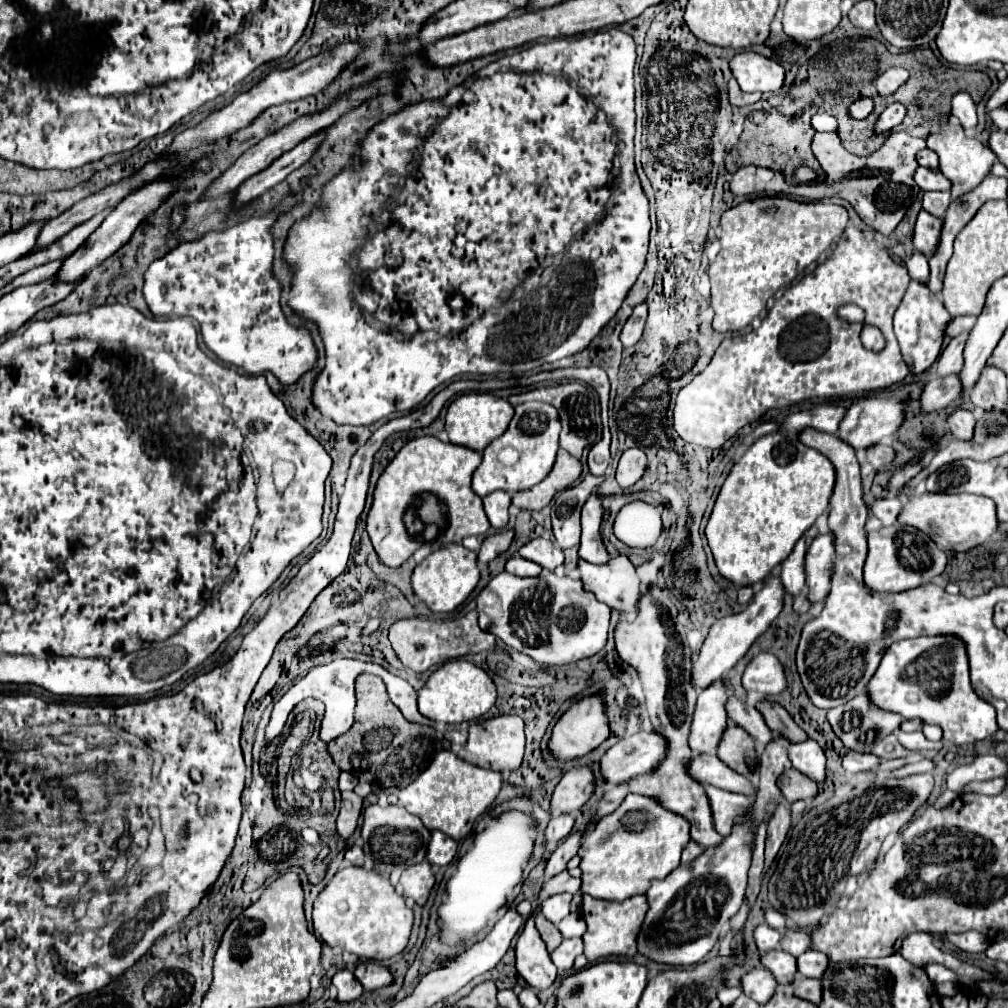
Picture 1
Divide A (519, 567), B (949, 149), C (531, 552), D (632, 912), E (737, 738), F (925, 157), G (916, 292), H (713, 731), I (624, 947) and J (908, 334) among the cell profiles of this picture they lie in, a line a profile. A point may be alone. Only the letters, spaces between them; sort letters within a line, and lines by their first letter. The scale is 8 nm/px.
A
B
C
D I
E
F
G J
H

